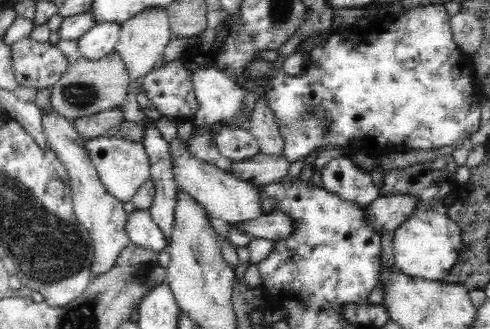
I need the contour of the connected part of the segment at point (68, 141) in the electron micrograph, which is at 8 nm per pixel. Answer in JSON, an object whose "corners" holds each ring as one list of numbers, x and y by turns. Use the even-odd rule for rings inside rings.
{"corners":[[51,109,40,113,40,128,46,137,48,149,54,152,66,168,68,176,66,186,71,190,72,210,81,226,85,226,90,233,94,247,94,258,91,264,91,275,97,277,109,271,115,265,116,259,123,247,130,241,126,232,126,221,129,215,123,210,123,202,107,193,106,187,101,184,88,150,84,149,87,139,81,137,72,121,63,118]]}

